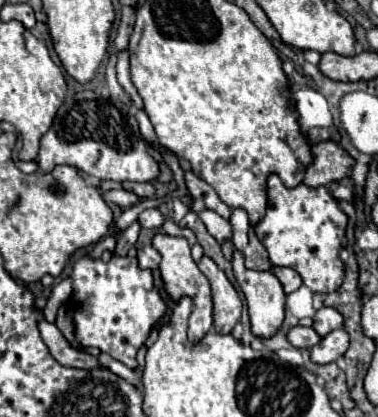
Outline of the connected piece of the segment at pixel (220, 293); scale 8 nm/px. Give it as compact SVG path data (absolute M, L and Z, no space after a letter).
M203 255L203 259L199 261L199 269L211 283L215 331L221 335L227 335L227 333L231 333L231 329L239 321L243 303L241 303L235 287L225 277L225 273L209 257Z

